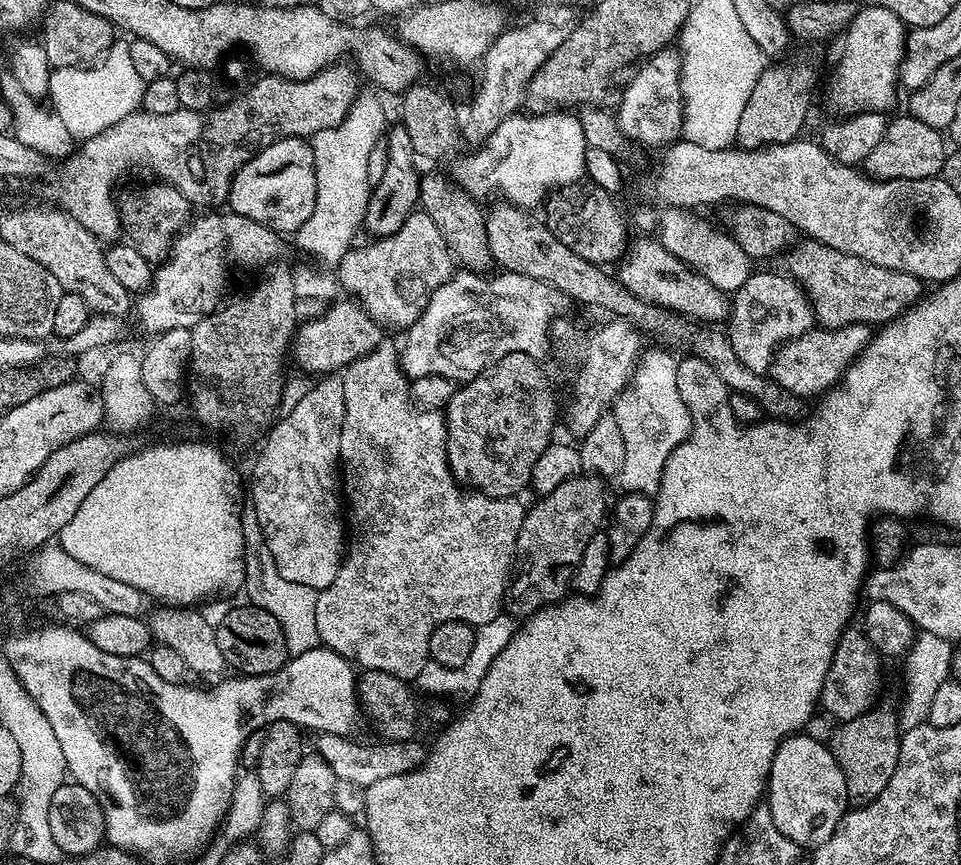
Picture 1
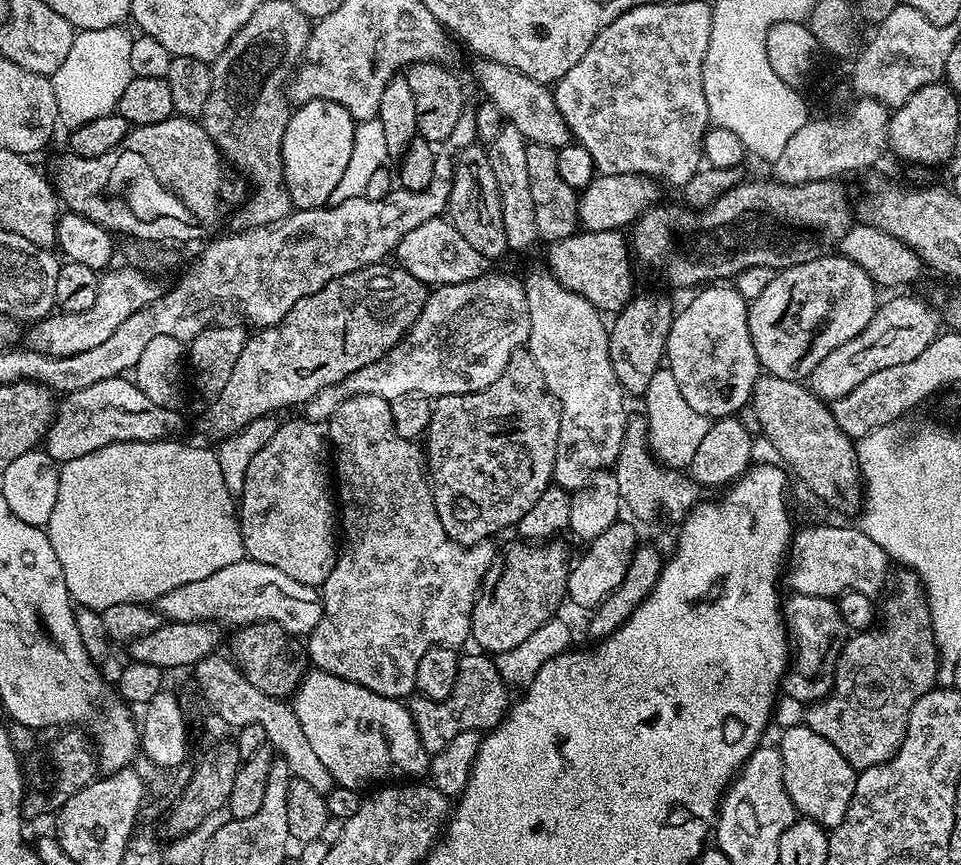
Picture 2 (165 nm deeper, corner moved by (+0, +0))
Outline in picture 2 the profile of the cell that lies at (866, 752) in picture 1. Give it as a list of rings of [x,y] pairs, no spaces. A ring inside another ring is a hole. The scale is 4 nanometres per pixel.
[[[911,578],[897,583],[894,588],[892,597],[885,602],[884,608],[882,604],[882,619],[878,626],[853,635],[840,651],[831,692],[807,709],[806,727],[814,730],[814,734],[826,738],[826,742],[830,742],[830,746],[834,746],[834,750],[838,750],[838,754],[842,754],[842,758],[846,758],[846,762],[850,762],[850,766],[857,770],[887,764],[896,755],[908,729],[910,710],[938,684],[933,675],[935,664],[932,659],[931,637],[920,588]]]

